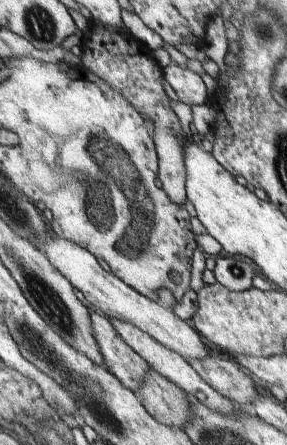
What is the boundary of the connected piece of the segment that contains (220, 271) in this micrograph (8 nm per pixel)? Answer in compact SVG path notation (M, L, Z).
M215 257L215 269L213 270L216 281L226 289L233 292L246 291L252 288L252 278L255 277L254 269L248 261L236 259L236 257Z

